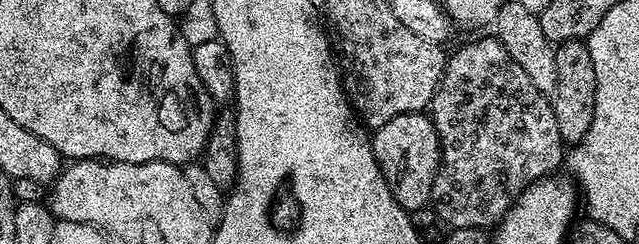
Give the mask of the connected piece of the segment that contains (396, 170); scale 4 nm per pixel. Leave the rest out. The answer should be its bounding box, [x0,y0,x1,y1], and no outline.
[370,113,439,212]

